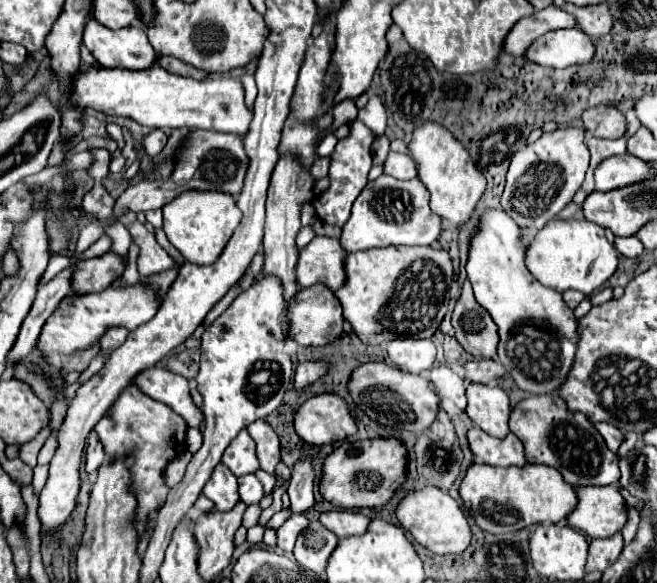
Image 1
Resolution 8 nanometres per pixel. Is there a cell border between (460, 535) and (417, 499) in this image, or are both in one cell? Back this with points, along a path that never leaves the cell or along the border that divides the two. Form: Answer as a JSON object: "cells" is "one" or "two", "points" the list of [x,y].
{"cells":"one","points":[[439,516]]}

